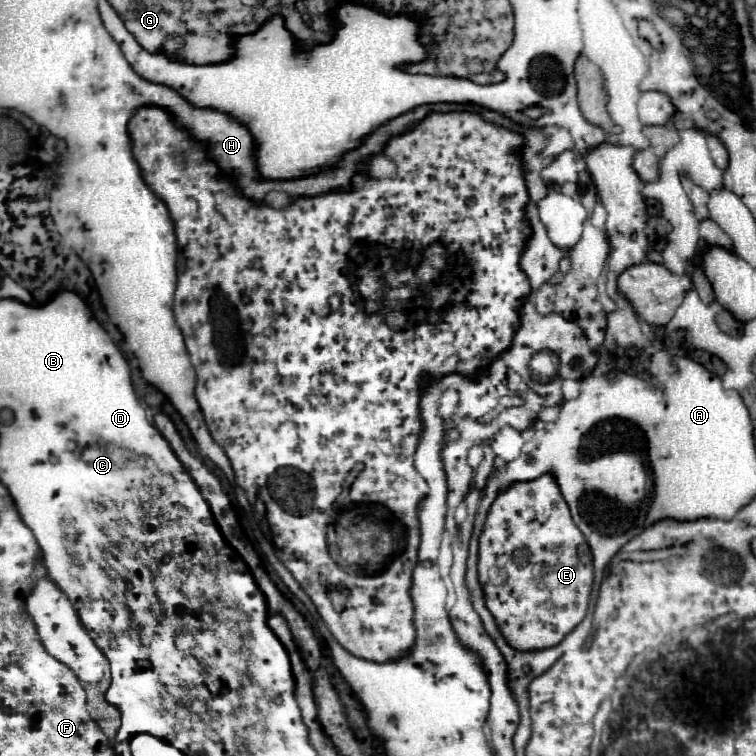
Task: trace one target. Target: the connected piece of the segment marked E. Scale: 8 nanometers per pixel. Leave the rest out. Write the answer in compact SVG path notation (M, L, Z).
M550 474L530 482L516 482L506 492L500 492L500 496L494 500L480 536L478 574L484 586L486 606L494 614L502 636L516 650L542 650L556 646L582 622L594 582L592 555L586 538L572 522L568 504L564 502L560 488Z

